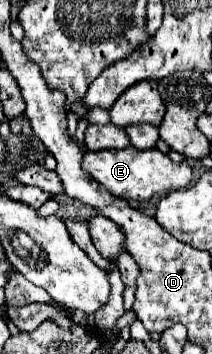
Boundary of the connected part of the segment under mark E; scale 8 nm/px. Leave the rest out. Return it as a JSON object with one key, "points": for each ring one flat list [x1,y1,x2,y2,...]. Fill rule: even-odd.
{"points":[[133,145,119,151,97,151,83,155,83,169,93,175,97,183,101,183,109,193,125,199,125,201,145,201,155,193,185,189,191,183,191,165,187,161,173,163,165,153,157,147,139,151]]}

